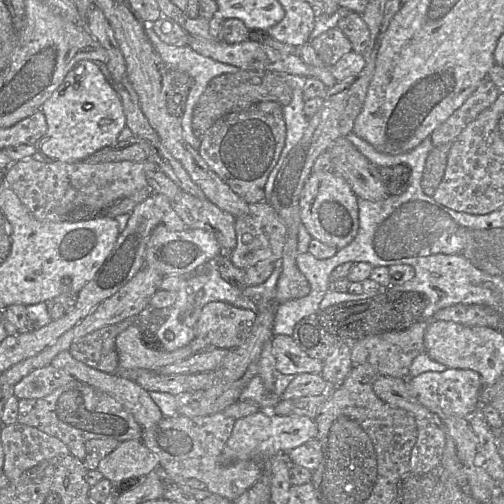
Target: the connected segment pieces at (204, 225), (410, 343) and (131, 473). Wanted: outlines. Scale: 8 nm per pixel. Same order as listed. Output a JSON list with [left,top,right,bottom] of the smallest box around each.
[[169,190,236,255],[357,320,428,379],[97,440,159,484]]

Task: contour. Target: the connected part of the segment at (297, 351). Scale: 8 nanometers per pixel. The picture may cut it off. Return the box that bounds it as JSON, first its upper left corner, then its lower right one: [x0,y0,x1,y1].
[272,335,323,374]

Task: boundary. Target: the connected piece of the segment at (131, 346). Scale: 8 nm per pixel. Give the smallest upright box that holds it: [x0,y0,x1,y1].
[116,324,215,370]

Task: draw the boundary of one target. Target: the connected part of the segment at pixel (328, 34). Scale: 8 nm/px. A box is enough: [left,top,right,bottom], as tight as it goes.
[310,27,352,67]

